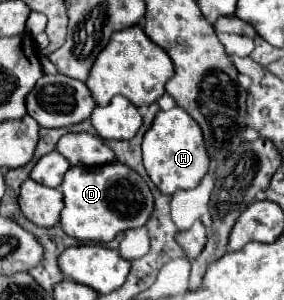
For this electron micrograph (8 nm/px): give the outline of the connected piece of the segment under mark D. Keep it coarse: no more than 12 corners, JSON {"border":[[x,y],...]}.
{"border":[[119,162],[69,168],[59,224],[81,242],[145,226],[153,194]]}

